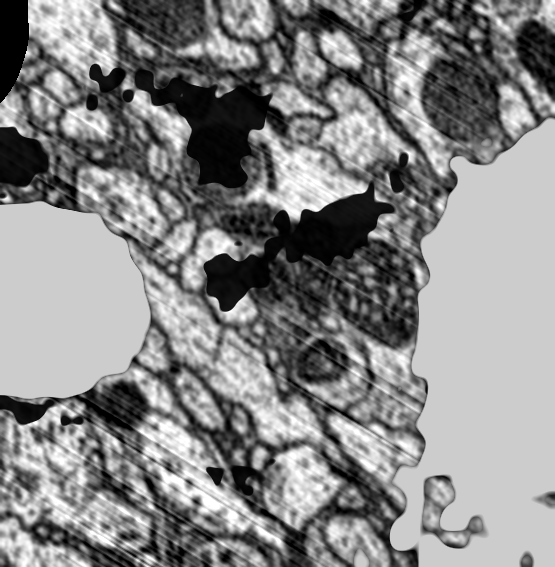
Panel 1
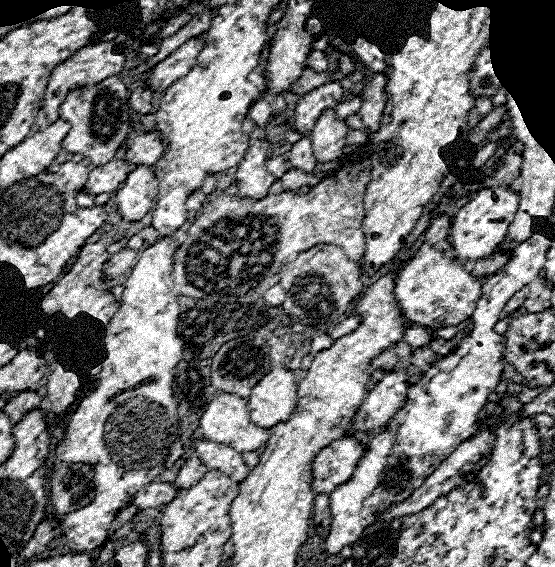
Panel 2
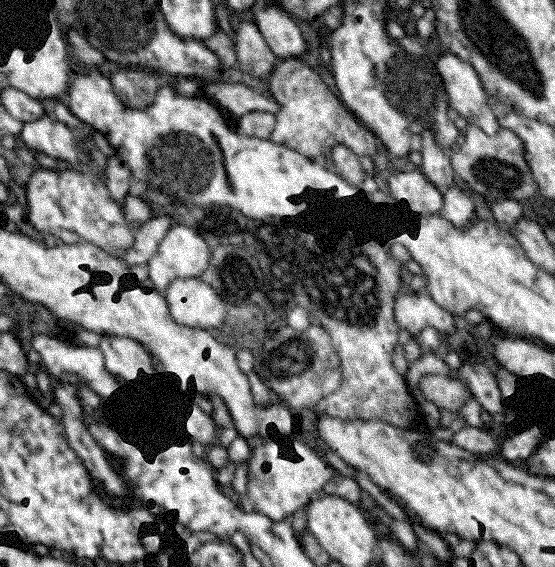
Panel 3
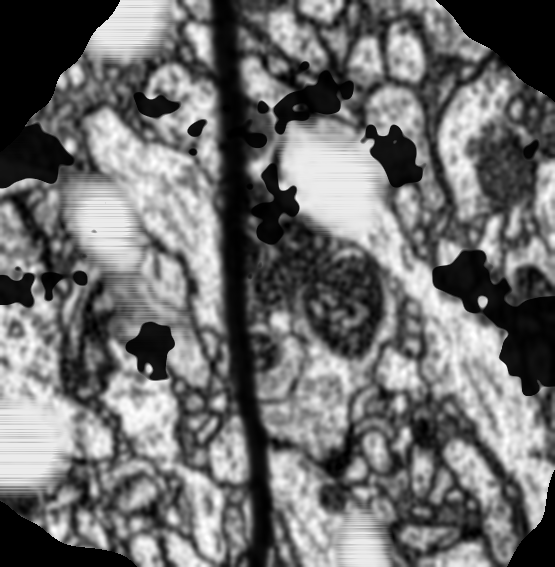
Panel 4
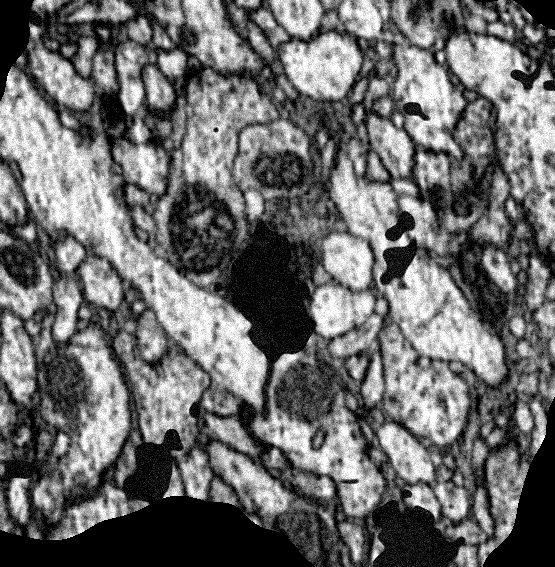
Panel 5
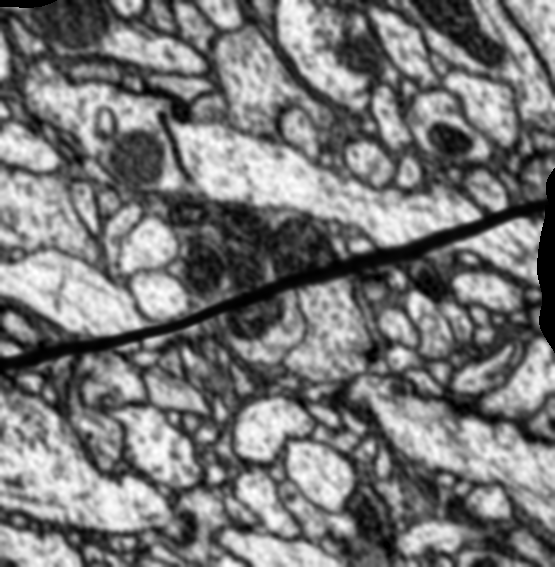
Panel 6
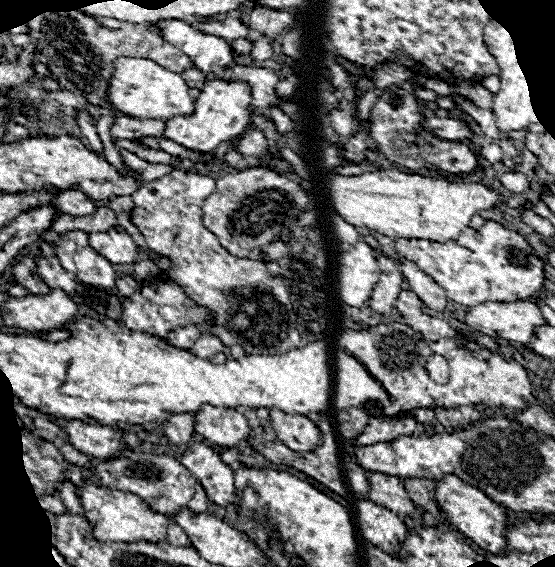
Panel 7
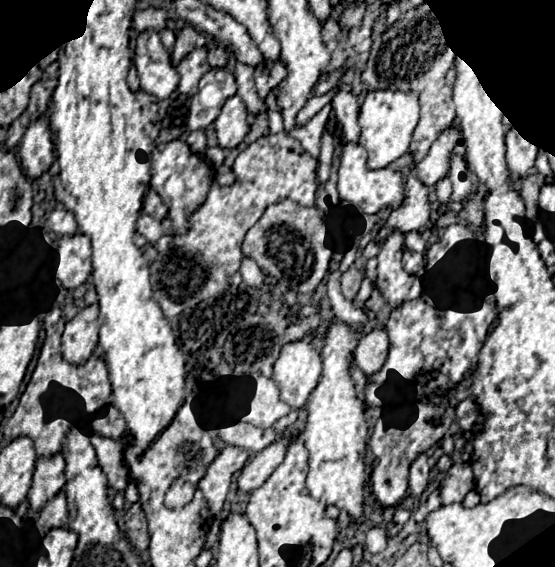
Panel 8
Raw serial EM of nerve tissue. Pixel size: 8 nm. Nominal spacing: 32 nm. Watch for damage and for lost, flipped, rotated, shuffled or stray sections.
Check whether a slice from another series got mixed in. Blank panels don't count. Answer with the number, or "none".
none

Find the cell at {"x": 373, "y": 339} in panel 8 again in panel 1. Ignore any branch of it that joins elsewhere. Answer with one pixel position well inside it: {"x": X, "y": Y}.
{"x": 149, "y": 346}

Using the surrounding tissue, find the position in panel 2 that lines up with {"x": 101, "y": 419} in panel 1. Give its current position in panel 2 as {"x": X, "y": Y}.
{"x": 414, "y": 498}

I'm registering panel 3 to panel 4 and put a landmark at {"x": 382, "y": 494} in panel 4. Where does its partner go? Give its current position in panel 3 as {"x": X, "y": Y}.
{"x": 463, "y": 426}

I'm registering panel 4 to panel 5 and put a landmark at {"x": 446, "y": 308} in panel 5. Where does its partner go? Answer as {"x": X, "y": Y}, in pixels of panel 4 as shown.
{"x": 152, "y": 194}

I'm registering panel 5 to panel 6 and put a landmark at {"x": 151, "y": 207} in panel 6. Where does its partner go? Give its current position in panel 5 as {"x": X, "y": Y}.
{"x": 317, "y": 343}

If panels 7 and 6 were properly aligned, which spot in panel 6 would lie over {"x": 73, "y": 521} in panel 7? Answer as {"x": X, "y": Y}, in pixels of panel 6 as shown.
{"x": 528, "y": 114}

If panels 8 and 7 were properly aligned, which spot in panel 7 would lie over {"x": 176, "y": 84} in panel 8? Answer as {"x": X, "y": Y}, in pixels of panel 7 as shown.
{"x": 65, "y": 292}

